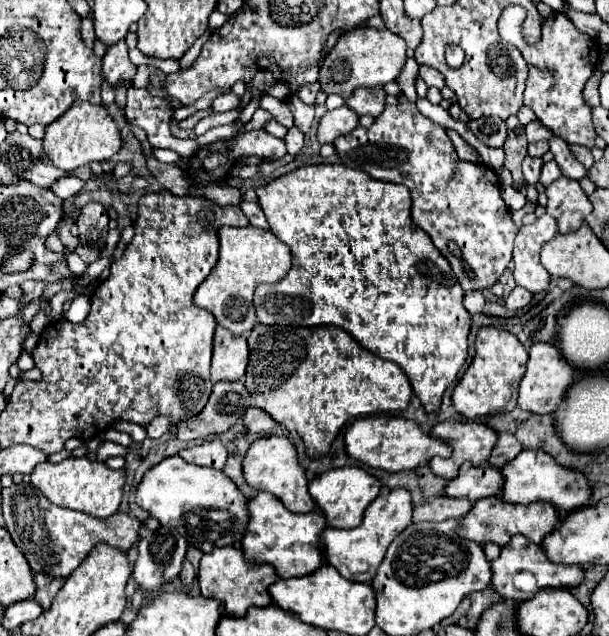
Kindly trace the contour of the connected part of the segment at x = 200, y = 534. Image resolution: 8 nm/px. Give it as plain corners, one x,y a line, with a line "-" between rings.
178,454
152,466
136,488
136,504
140,508
158,518
162,526
182,532
188,544
202,552
240,544
248,524
246,502
248,500
224,472
188,464

